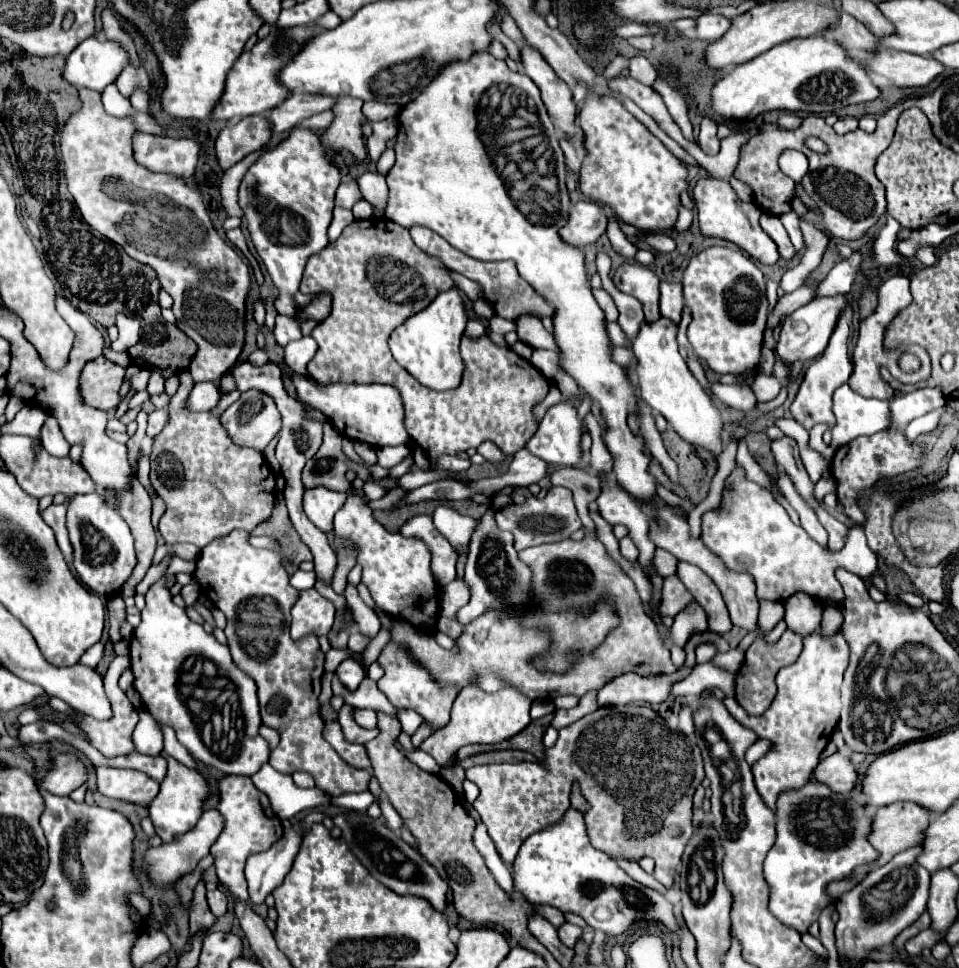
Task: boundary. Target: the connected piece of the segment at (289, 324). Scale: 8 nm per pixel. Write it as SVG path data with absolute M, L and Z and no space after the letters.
M276 316L276 330L274 330L274 336L276 336L276 342L284 348L288 342L292 340L300 340L302 334L298 332L296 328L296 322L292 322L290 318L278 318Z

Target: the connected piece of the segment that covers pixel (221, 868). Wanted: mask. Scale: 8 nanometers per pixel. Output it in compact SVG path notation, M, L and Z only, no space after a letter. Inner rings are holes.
M228 774L218 780L218 794L220 794L220 800L216 804L216 810L224 818L224 830L218 836L218 840L212 844L210 854L214 856L214 866L216 866L220 884L224 884L234 898L248 900L244 862L250 854L264 852L264 848L268 850L276 840L280 840L282 824L280 824L280 818L276 818L276 814L272 812L268 798L264 798L264 794L260 794L252 786L250 778Z

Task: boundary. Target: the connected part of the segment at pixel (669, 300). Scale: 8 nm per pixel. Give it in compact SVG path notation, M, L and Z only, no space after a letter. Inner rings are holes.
M660 284L660 314L672 322L680 322L684 302L682 302L682 284Z

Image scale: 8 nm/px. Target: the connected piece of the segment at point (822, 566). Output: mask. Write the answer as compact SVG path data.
M738 466L734 468L734 472L728 476L728 480L732 482L734 490L730 494L726 494L726 502L728 502L728 512L726 514L714 514L714 512L706 512L702 516L702 542L716 554L720 556L720 560L724 562L726 568L734 570L734 572L748 572L754 576L756 580L756 594L758 598L766 598L766 600L774 600L774 602L786 602L792 594L796 592L804 592L820 602L824 600L834 600L836 604L844 602L844 590L840 586L840 582L836 580L836 570L838 568L846 568L848 572L854 572L860 578L868 578L876 566L878 566L878 556L868 548L866 538L864 538L864 530L862 526L854 526L848 534L846 546L840 552L832 552L824 546L820 546L818 542L814 542L802 526L794 524L792 518L788 516L786 508L782 504L778 504L774 500L774 496L760 488L758 484L752 484L744 478L736 480L736 472L742 472Z

